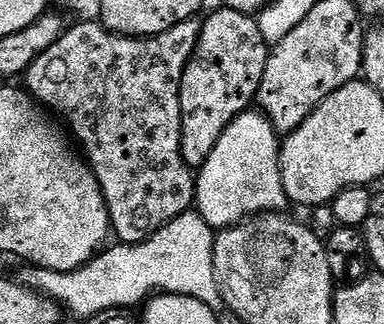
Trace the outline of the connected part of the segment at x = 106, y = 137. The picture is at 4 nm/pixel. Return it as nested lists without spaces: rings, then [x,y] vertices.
[[[193,17],[189,20],[181,20],[181,24],[173,24],[173,28],[169,28],[169,32],[161,32],[148,38],[126,38],[124,34],[115,34],[112,30],[107,30],[95,20],[79,22],[76,26],[74,23],[59,37],[57,44],[53,44],[53,48],[49,48],[49,52],[37,56],[37,60],[28,68],[25,75],[27,93],[52,115],[60,114],[67,121],[68,127],[66,126],[66,129],[69,131],[70,137],[77,143],[82,157],[101,184],[101,192],[109,212],[111,228],[114,237],[119,237],[116,239],[120,243],[135,246],[137,243],[145,241],[149,236],[153,236],[161,228],[165,228],[165,224],[169,224],[169,220],[177,220],[177,216],[181,216],[185,211],[194,207],[196,175],[193,173],[192,167],[187,166],[181,156],[181,96],[179,93],[181,92],[181,76],[185,76],[185,68],[197,48],[197,40],[202,27],[202,21],[198,17]]]

